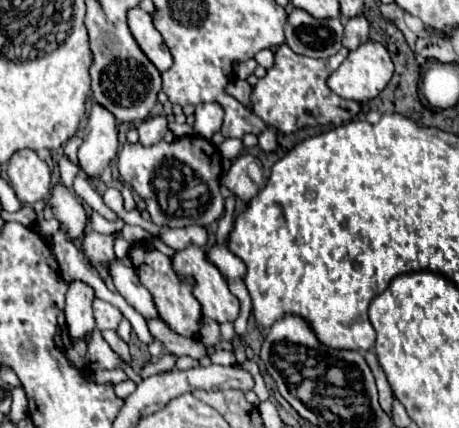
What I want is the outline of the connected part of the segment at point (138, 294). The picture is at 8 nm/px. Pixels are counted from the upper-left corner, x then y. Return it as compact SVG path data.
M114 258L112 262L108 262L108 272L116 286L116 292L120 292L144 318L158 318L158 310L152 302L152 296L138 282L134 268L128 268L120 262L120 258Z

